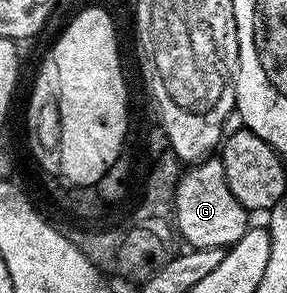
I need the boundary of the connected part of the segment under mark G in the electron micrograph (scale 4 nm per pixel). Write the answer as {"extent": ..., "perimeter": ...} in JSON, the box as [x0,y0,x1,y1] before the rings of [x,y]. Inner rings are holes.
{"extent":[174,155,249,250],"perimeter":[[[209,155],[189,164],[180,173],[176,182],[174,229],[184,236],[185,246],[193,249],[222,247],[227,250],[229,245],[238,243],[238,239],[248,233],[248,217],[249,210],[244,209],[234,195],[230,195],[230,183],[226,183],[226,171],[219,156]]]}

